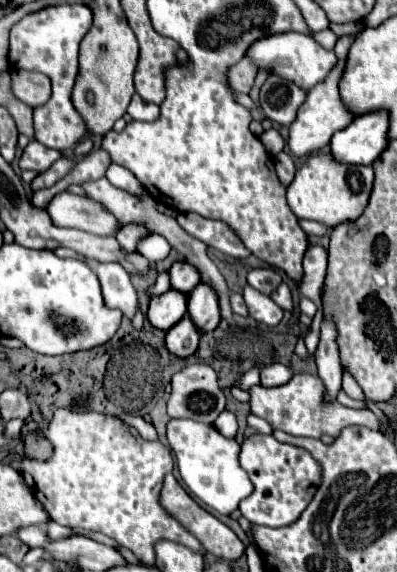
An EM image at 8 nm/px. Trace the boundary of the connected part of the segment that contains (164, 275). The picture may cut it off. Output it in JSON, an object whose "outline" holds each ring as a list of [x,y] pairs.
{"outline":[[[164,270],[164,272],[158,272],[158,278],[156,278],[156,284],[150,288],[150,294],[164,294],[164,292],[168,292],[168,288],[170,288],[170,280],[168,280],[168,270]]]}

